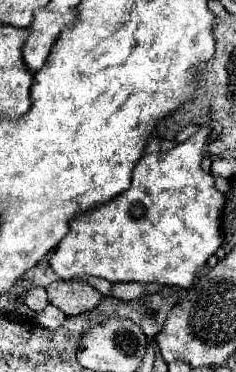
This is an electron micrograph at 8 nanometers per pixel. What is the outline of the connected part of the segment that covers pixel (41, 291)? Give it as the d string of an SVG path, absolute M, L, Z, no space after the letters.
M34 287L34 289L30 289L28 295L26 295L26 305L28 305L30 309L34 309L36 313L42 311L42 309L48 305L48 293L46 293L46 289L44 289L44 287Z

